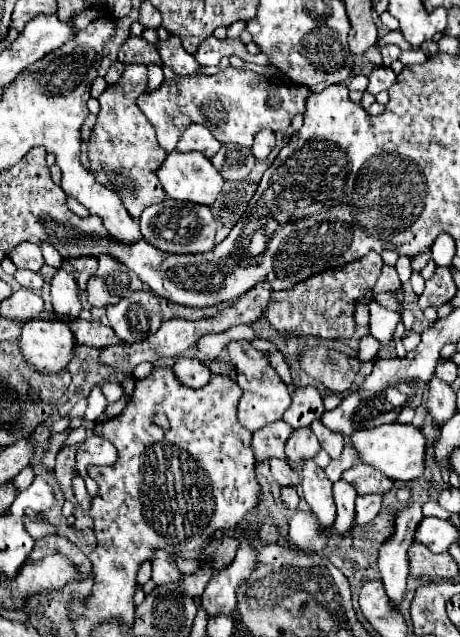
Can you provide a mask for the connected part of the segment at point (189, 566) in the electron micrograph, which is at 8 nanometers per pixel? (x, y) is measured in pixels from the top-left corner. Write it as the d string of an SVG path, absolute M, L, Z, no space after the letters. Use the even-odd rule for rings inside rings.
M173 556L175 558L175 562L177 562L177 568L183 572L183 574L193 574L193 572L197 572L199 570L199 566L201 566L201 562L199 560L193 560L193 558L179 558L179 556Z

